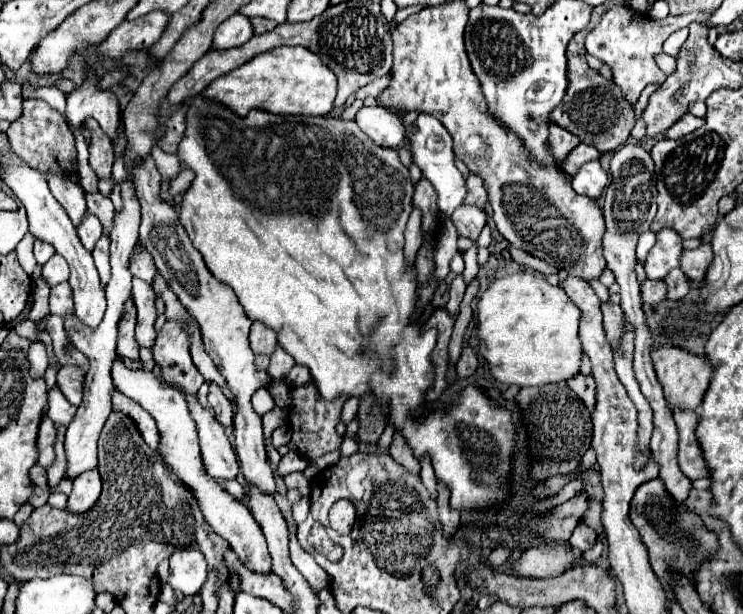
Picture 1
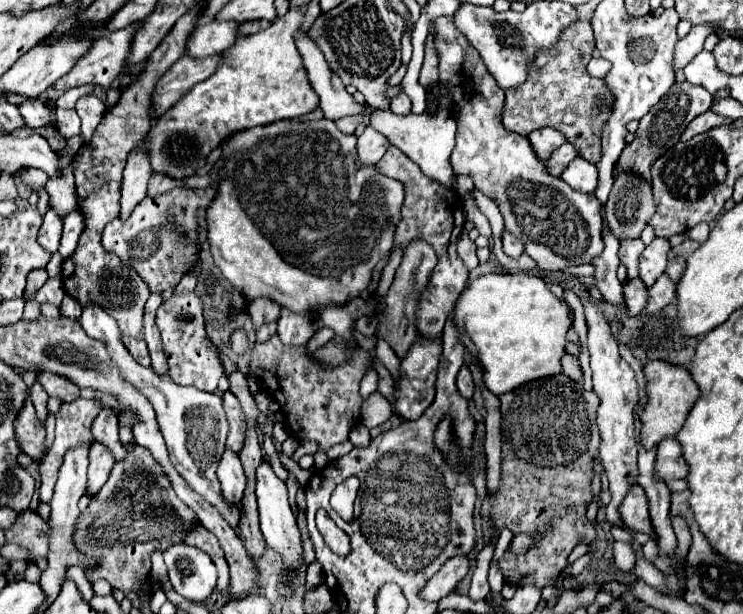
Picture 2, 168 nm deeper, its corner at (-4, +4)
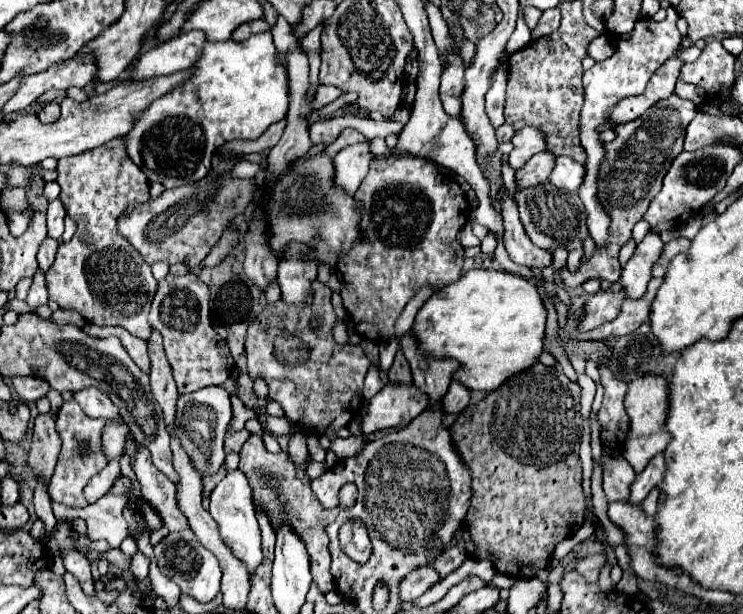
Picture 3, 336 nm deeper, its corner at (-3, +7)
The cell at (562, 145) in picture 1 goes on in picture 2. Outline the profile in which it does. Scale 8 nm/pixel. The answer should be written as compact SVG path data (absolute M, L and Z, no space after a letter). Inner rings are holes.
M543 127L539 131L533 131L529 135L529 139L531 139L531 147L535 147L535 153L541 159L549 159L553 155L553 151L559 149L567 141L561 131L555 131L551 127Z

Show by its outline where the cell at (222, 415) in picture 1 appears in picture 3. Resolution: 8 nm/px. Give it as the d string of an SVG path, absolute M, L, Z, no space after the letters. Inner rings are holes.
M252 434L240 450L240 470L244 472L244 476L252 486L254 506L258 506L268 516L274 532L278 532L282 526L290 526L294 534L306 544L306 550L310 554L312 578L318 584L318 590L326 594L334 588L334 578L330 574L330 550L328 550L328 536L324 528L336 518L338 512L320 506L318 498L310 490L310 478L306 474L306 466L308 464L294 466L288 452L278 452L278 454L268 452L264 448L262 438L256 434Z

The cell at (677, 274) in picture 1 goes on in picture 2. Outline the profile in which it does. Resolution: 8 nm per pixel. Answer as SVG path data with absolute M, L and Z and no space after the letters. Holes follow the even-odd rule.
M661 275L655 285L649 289L649 301L643 313L653 313L663 309L665 305L673 303L677 297L677 283L671 281L667 275Z

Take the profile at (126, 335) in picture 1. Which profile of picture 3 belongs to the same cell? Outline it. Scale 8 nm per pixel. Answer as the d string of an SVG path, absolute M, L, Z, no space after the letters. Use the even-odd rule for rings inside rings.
M114 138L98 148L86 150L78 156L62 158L58 162L58 184L62 188L60 200L66 204L68 216L78 222L78 230L70 242L60 244L58 254L50 270L46 272L46 288L48 298L54 300L60 308L76 310L84 320L96 326L122 326L132 336L148 340L150 338L150 324L148 324L148 312L150 302L156 294L156 280L152 276L150 264L144 262L144 258L138 254L138 250L118 232L116 224L118 218L124 214L124 210L134 202L148 202L148 180L140 172L138 166L126 156L124 140Z

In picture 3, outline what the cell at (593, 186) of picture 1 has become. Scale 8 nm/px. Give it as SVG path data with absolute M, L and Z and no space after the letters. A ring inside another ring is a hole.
M558 156L554 170L548 176L548 182L552 186L556 186L558 190L564 192L576 192L578 186L582 184L582 174L584 174L584 166L576 160L570 160L568 156Z

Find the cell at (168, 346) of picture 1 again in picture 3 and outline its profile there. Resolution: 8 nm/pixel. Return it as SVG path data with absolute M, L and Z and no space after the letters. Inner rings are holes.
M186 272L184 276L168 274L158 282L158 292L152 300L148 322L164 338L166 358L172 366L174 380L180 394L190 394L212 384L224 384L234 370L234 358L226 346L226 340L210 324L210 290L194 274Z

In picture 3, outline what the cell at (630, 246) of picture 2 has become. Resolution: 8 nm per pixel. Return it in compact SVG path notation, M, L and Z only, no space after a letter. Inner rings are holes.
M676 94L670 100L662 100L638 116L638 120L620 124L614 128L616 138L604 144L604 158L600 162L598 172L598 200L610 216L610 238L602 248L596 248L594 254L580 262L578 270L572 272L566 266L560 268L560 280L566 288L578 288L582 282L590 278L618 282L620 278L620 262L618 252L630 240L632 226L644 216L648 204L662 188L662 180L674 160L682 152L682 142L686 136L686 126L696 116L696 104L690 100L682 100Z

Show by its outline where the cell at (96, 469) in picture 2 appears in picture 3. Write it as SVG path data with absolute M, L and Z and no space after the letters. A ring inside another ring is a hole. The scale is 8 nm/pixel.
M122 418L120 420L106 420L102 442L104 442L104 452L110 456L110 460L122 454L128 432L130 430Z

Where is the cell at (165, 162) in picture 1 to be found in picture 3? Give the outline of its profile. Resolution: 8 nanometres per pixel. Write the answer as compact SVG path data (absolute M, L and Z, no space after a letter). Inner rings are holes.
M242 161L234 166L232 173L238 178L254 178L260 169L261 167L257 163Z

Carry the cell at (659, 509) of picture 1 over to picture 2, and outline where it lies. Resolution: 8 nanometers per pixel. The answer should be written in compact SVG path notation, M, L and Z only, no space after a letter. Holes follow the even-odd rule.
M635 485L627 493L623 505L619 507L619 513L623 515L623 521L629 529L639 531L639 533L647 533L655 541L655 531L653 531L653 525L649 519L649 499L647 499L641 485Z

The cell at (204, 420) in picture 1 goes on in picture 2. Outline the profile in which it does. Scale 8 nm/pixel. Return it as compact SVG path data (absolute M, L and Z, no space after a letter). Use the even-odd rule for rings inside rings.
M225 449L217 467L217 477L221 481L221 489L223 495L229 501L235 501L241 505L241 497L243 497L243 487L245 487L245 475L239 463L237 453L233 453L231 449Z

